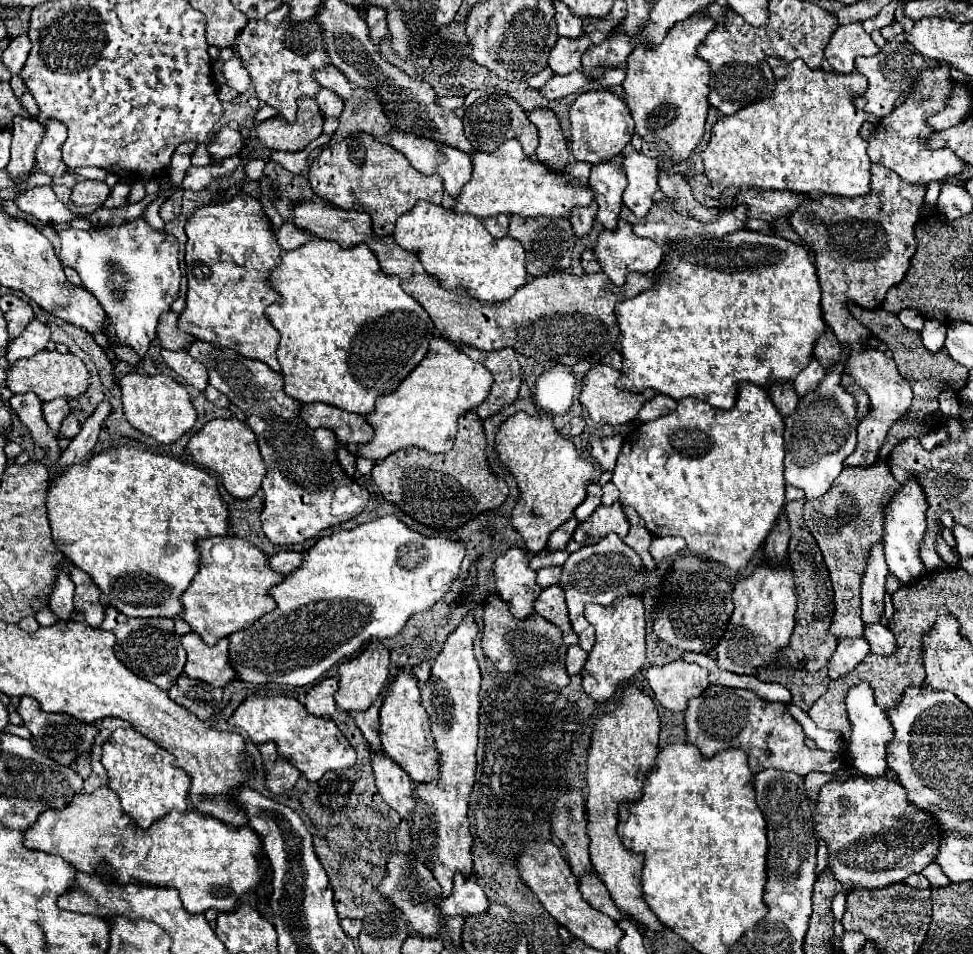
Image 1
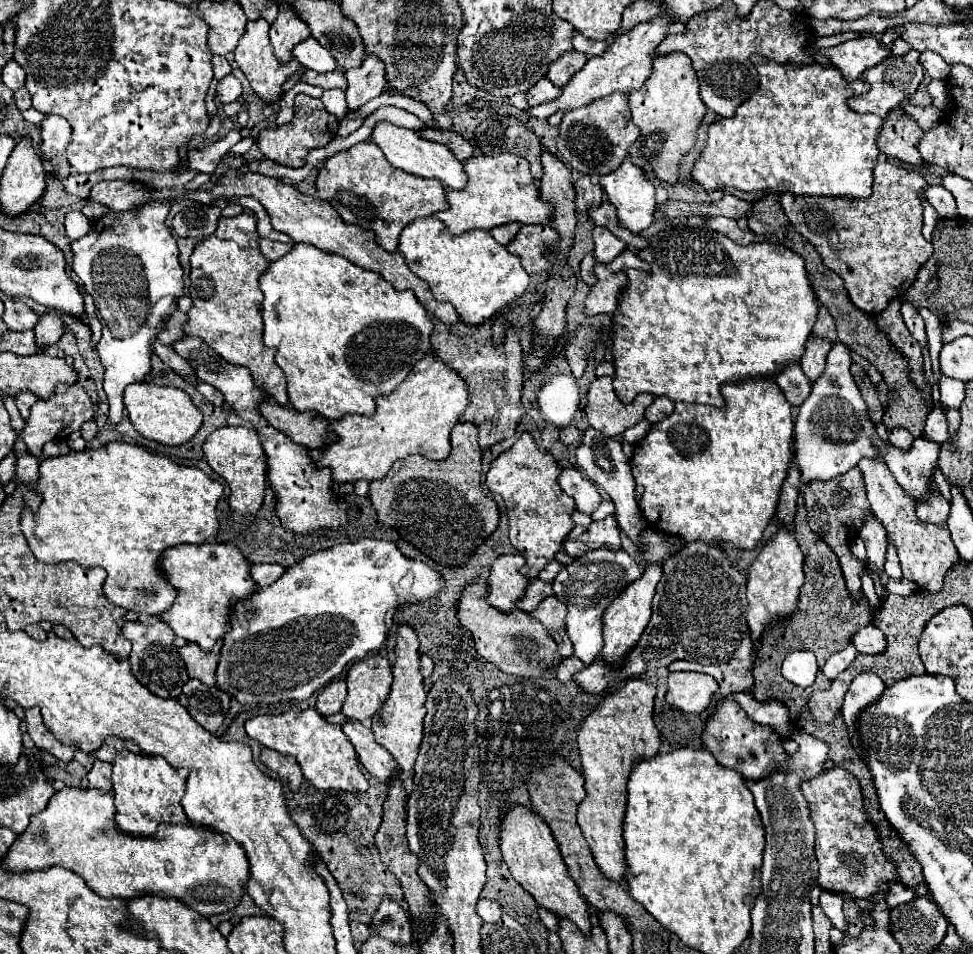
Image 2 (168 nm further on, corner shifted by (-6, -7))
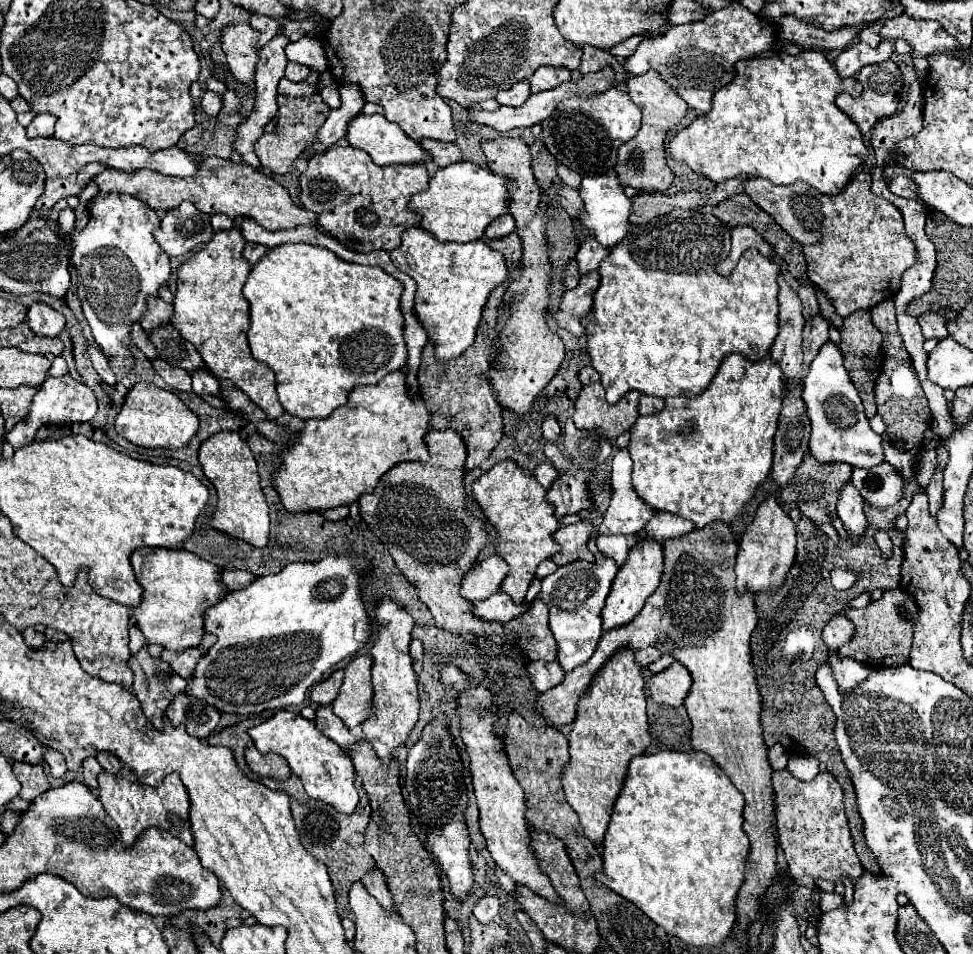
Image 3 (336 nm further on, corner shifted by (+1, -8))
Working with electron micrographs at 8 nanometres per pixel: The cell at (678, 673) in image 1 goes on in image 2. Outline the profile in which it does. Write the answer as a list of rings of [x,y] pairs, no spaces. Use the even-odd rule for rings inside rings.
[[[670,673],[666,703],[686,713],[702,713],[708,707],[716,687],[718,683],[714,681],[714,677],[704,673]]]

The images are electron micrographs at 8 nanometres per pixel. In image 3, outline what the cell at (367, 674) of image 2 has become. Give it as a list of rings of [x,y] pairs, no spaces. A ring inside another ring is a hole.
[[[357,656],[345,668],[343,686],[333,702],[333,712],[347,728],[355,728],[369,718],[369,708],[373,704],[371,664],[373,660],[369,656]]]

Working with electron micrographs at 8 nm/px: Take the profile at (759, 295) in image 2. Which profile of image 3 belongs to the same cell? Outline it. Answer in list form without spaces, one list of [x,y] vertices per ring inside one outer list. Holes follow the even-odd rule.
[[[709,208],[697,210],[697,212],[693,212],[693,210],[687,210],[687,212],[673,210],[671,214],[653,218],[651,222],[645,222],[645,224],[631,224],[629,234],[615,248],[611,248],[611,254],[599,266],[601,286],[597,288],[597,292],[593,296],[593,312],[589,316],[585,316],[583,322],[581,322],[587,330],[587,352],[593,360],[591,366],[601,374],[601,384],[607,390],[607,402],[609,404],[615,404],[629,390],[637,390],[637,392],[659,396],[659,398],[681,396],[681,394],[687,396],[687,398],[695,398],[695,396],[701,396],[703,390],[707,390],[707,386],[711,384],[711,380],[715,378],[715,374],[721,366],[721,360],[727,354],[741,354],[749,360],[761,360],[761,358],[769,356],[769,350],[773,346],[773,340],[775,340],[777,328],[779,328],[779,298],[777,298],[779,296],[779,284],[777,284],[777,274],[781,272],[781,264],[763,256],[757,248],[749,248],[739,258],[739,264],[735,266],[735,270],[729,276],[721,276],[721,274],[717,274],[715,266],[729,256],[729,250],[731,250],[729,230],[723,222],[719,222],[715,218],[715,214]]]

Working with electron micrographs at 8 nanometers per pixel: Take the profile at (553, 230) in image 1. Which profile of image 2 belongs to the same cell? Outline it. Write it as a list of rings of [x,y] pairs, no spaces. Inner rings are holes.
[[[522,225],[516,239],[506,245],[512,255],[520,257],[522,267],[532,277],[532,283],[540,283],[548,279],[552,273],[552,265],[544,257],[546,251],[558,245],[558,235],[550,225]]]

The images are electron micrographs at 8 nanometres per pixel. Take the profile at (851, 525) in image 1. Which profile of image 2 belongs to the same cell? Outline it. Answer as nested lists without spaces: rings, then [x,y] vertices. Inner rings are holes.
[[[852,467],[850,471],[838,475],[830,481],[810,481],[806,487],[802,487],[802,497],[804,497],[804,505],[808,511],[808,523],[810,523],[812,531],[816,535],[820,535],[820,539],[824,539],[834,549],[834,553],[840,559],[848,591],[852,593],[854,599],[860,599],[860,585],[862,585],[860,573],[864,571],[864,565],[850,553],[852,535],[858,531],[858,523],[864,519],[866,511],[870,509],[860,469]]]

